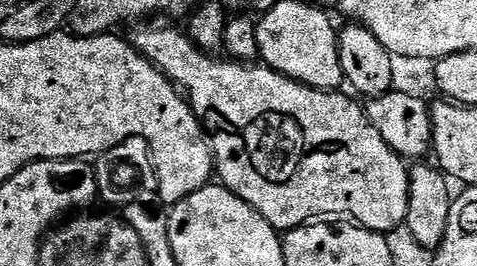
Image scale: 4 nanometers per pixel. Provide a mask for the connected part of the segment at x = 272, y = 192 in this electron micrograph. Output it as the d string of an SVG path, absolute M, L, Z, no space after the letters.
M152 26L149 30L140 30L137 32L136 38L134 37L134 45L156 69L161 70L181 91L186 92L192 111L200 119L207 137L210 139L214 155L214 170L224 189L231 190L243 202L253 206L271 226L276 227L277 231L287 232L293 230L296 226L303 226L313 220L332 216L328 214L349 214L352 217L349 219L353 223L365 226L367 230L377 232L389 232L407 223L409 167L406 165L405 159L395 154L386 144L386 140L382 140L382 136L378 136L376 128L370 124L370 120L364 114L364 106L355 97L352 97L353 99L347 98L344 92L315 90L309 86L304 86L301 82L290 80L263 64L245 64L235 60L215 62L215 57L209 56L200 50L183 29L175 30L172 26Z

